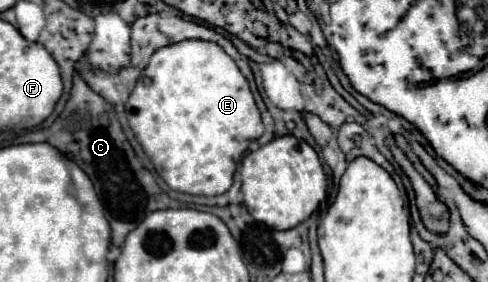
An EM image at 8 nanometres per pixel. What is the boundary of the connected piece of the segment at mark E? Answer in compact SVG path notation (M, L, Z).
M182 40L180 44L158 48L150 58L148 68L144 68L140 74L132 96L128 98L126 114L130 128L162 180L176 192L198 196L224 194L232 186L236 166L250 142L258 140L264 132L248 80L218 44L206 40Z

